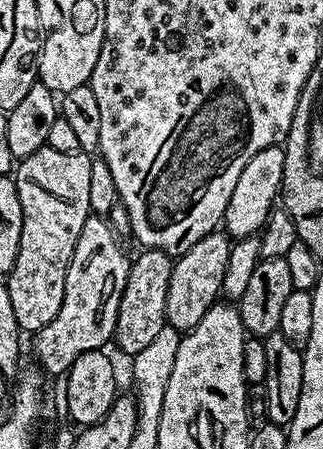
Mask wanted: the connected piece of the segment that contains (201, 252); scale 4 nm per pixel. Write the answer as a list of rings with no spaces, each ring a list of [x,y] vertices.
[[[222,230],[211,231],[194,243],[184,255],[174,260],[169,291],[165,293],[165,313],[167,326],[174,331],[186,333],[209,313],[209,309],[220,298],[225,277],[225,265],[229,265],[229,249],[232,240]]]

